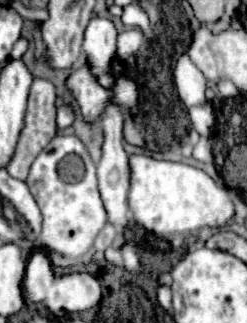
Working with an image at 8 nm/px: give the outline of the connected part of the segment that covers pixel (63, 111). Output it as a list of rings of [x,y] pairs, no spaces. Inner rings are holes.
[[[63,104],[57,112],[57,128],[67,128],[71,126],[75,120],[75,112],[73,112],[73,106],[69,104]]]

